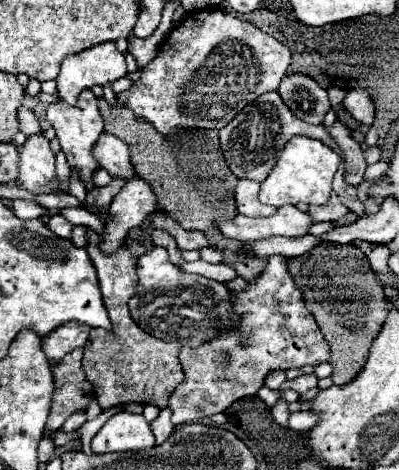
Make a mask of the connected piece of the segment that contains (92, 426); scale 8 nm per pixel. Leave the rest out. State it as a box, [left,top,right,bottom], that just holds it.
[79,406,122,454]

